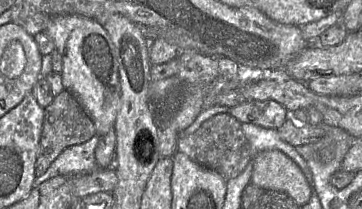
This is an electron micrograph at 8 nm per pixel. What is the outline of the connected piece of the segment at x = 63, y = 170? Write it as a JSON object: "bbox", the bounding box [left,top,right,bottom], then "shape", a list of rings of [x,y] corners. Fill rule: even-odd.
{"bbox":[34,135,100,186],"shape":[[[95,135],[88,141],[67,147],[40,176],[36,176],[34,186],[55,176],[79,176],[99,168],[95,158],[95,148],[100,136]]]}

